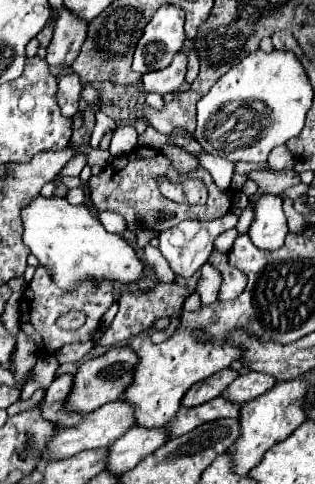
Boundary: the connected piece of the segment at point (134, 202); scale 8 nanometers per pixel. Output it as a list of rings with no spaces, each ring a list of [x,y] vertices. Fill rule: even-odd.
[[[137,147],[133,153],[129,155],[121,155],[115,157],[113,163],[109,167],[105,167],[101,171],[101,175],[93,175],[89,179],[89,189],[91,189],[91,199],[95,203],[95,207],[99,209],[107,209],[107,211],[115,211],[119,215],[123,215],[127,219],[127,227],[133,231],[135,225],[143,225],[147,229],[155,229],[155,231],[165,231],[175,227],[177,223],[185,221],[185,219],[197,219],[197,221],[211,221],[211,219],[219,219],[223,217],[229,209],[231,209],[231,201],[233,201],[233,193],[229,191],[221,191],[215,183],[213,177],[209,175],[207,169],[197,167],[195,171],[189,171],[189,177],[197,177],[203,179],[205,185],[209,185],[209,199],[205,205],[201,207],[193,207],[193,205],[177,205],[169,199],[165,199],[159,189],[157,189],[157,175],[169,175],[173,179],[179,179],[181,173],[177,173],[171,165],[171,161],[157,149],[151,147]]]

